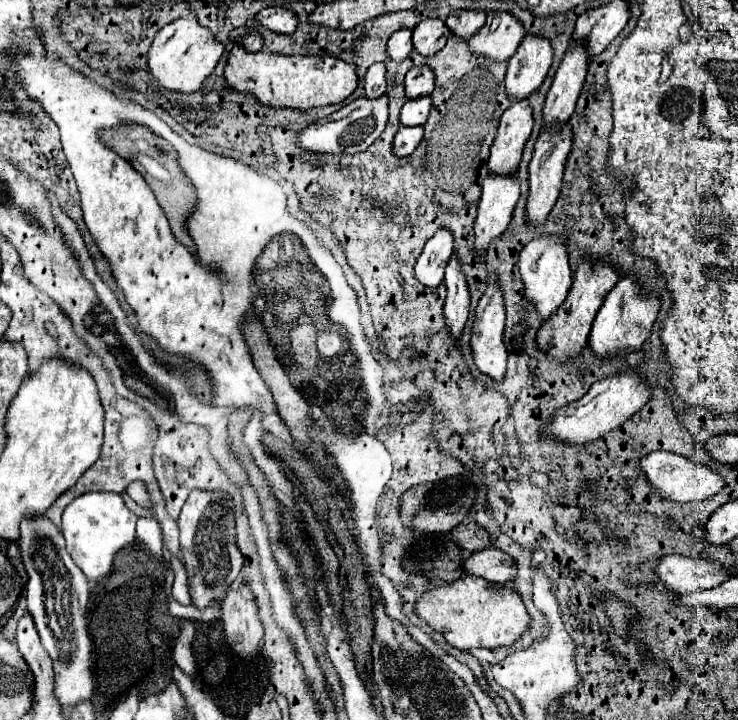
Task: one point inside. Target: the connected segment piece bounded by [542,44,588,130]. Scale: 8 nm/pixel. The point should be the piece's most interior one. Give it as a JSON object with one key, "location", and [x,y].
{"location":[569,79]}

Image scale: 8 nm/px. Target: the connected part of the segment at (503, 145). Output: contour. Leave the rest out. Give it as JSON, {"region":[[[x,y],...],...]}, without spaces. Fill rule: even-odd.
{"region":[[[528,100],[514,102],[500,118],[498,134],[490,148],[488,170],[496,176],[512,176],[518,172],[522,150],[532,132],[532,108]]]}

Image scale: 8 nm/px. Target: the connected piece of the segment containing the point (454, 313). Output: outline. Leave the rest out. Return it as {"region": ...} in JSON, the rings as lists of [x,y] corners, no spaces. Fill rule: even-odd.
{"region":[[[456,256],[450,258],[446,266],[446,300],[444,300],[444,322],[448,326],[448,332],[452,340],[456,342],[462,334],[462,328],[468,320],[468,304],[470,304],[470,294],[466,286],[466,278],[460,270],[460,262]]]}

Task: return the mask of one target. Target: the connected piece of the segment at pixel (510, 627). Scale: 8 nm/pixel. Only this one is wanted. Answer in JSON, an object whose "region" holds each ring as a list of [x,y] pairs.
{"region":[[[462,576],[452,584],[436,584],[424,592],[414,612],[430,628],[440,632],[446,642],[458,650],[512,646],[528,628],[528,612],[512,588],[502,588],[476,576]]]}

